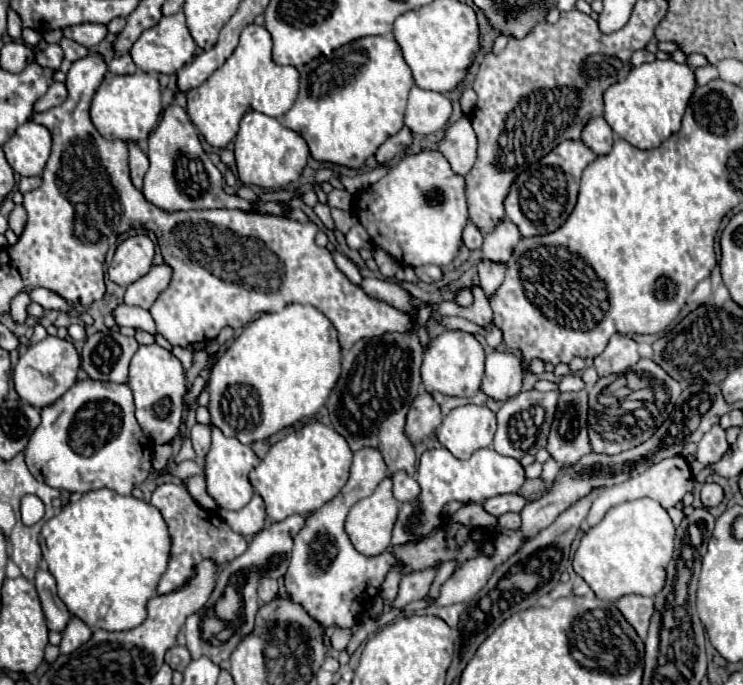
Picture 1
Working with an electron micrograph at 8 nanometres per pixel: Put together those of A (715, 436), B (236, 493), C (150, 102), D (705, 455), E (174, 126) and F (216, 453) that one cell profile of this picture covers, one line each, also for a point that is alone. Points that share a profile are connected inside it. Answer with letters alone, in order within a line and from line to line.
A D
B F
C
E

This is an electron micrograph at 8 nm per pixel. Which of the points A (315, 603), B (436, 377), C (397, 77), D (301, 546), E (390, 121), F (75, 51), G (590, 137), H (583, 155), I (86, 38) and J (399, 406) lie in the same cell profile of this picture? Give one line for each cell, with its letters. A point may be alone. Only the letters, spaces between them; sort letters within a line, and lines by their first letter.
A D
B
C E
F
G
H
I
J

